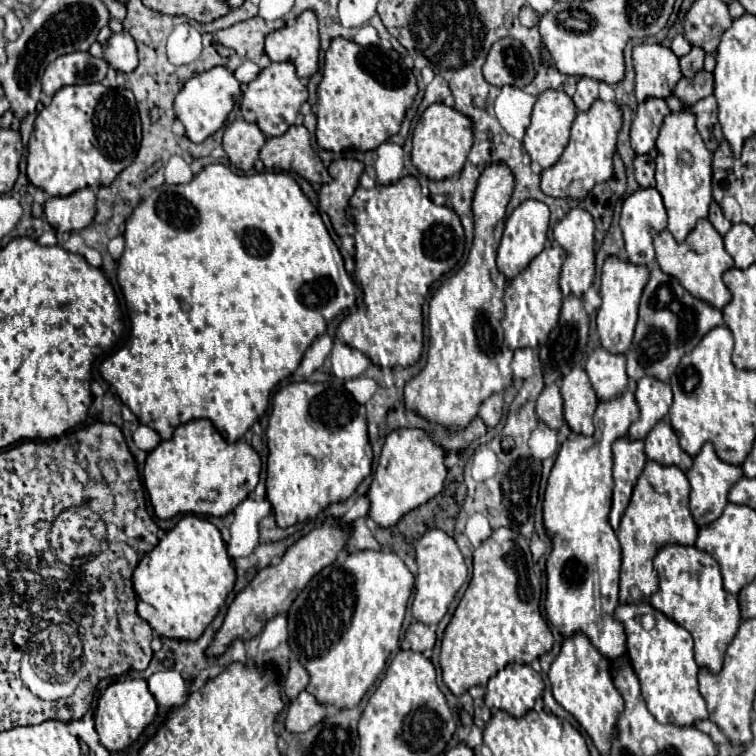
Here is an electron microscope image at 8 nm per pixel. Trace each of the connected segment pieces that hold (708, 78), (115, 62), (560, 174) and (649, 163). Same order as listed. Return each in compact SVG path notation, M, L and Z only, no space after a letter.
M700 71L692 79L682 77L680 83L674 89L674 95L680 99L682 107L692 107L692 103L698 103L700 99L712 95L712 91L714 91L714 77L712 77L712 73Z
M128 31L114 33L104 43L104 59L114 67L116 71L130 73L138 67L138 55L136 55L136 43Z
M596 99L588 111L576 115L572 125L570 143L564 149L560 161L550 169L542 171L542 191L550 197L570 197L570 199L584 199L588 191L604 183L612 177L612 157L616 153L618 133L622 129L622 111L618 103L604 103Z
M640 155L634 159L634 173L642 189L654 187L654 159L650 155Z

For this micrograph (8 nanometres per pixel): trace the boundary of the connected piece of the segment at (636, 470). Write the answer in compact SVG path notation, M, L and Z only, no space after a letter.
M626 437L618 439L612 447L612 459L614 459L614 497L612 497L610 525L616 529L630 503L636 479L640 477L646 465L644 441L630 441Z

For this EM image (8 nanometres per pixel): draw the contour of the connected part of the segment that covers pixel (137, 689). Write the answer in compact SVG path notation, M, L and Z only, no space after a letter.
M128 679L128 681L118 681L106 687L106 691L98 699L96 707L96 731L100 735L100 743L108 751L124 751L128 749L142 733L144 729L154 721L158 711L154 695L148 691L146 679Z

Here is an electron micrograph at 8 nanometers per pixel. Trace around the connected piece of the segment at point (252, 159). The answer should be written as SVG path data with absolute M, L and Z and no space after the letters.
M236 119L224 131L224 151L232 165L236 165L240 171L250 171L254 167L264 141L266 135L258 129L258 125L244 119Z

